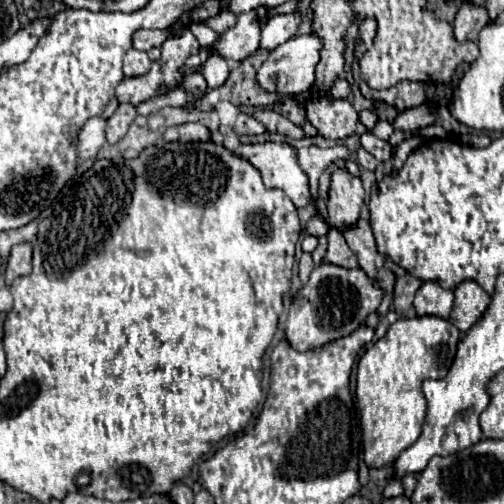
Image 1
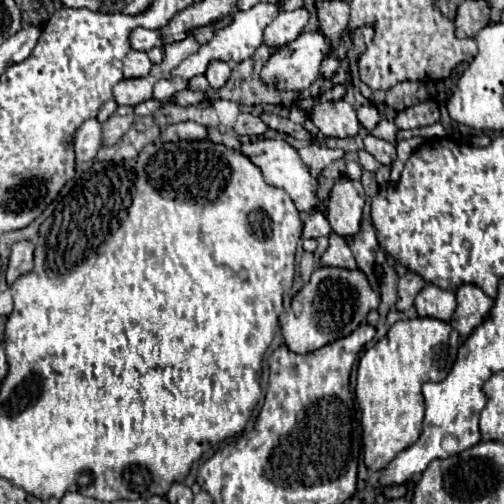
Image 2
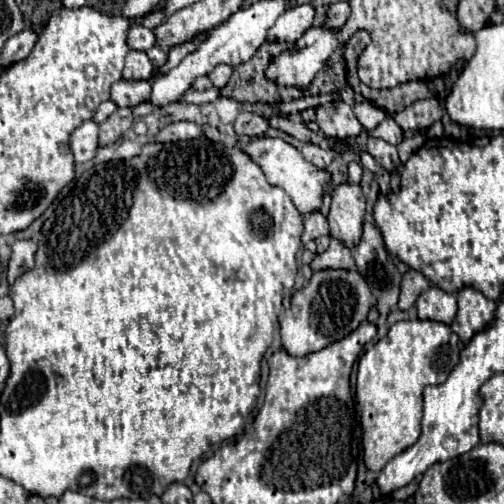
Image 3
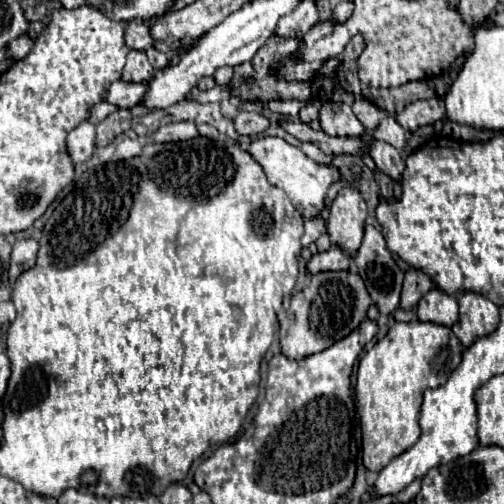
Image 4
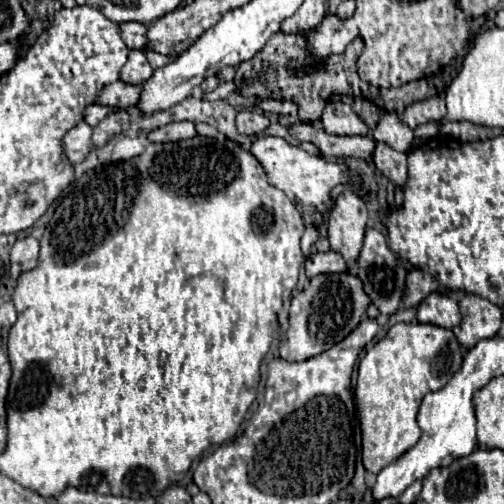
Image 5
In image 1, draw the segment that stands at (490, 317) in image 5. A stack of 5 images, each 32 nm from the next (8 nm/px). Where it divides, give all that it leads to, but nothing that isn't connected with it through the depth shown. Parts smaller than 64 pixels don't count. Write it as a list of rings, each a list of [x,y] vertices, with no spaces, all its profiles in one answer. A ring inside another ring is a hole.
[[[466,280],[454,288],[454,308],[450,312],[450,322],[460,330],[470,330],[472,324],[484,314],[490,304],[490,296],[474,280]]]

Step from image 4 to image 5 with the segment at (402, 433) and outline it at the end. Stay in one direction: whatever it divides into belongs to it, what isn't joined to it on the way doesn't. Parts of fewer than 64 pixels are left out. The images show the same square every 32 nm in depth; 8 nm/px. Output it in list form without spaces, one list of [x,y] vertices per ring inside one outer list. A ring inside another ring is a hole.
[[[420,322],[394,324],[386,338],[366,352],[358,366],[354,394],[362,428],[362,462],[368,472],[378,474],[418,442],[420,428],[416,414],[424,394],[444,388],[460,368],[462,356],[464,350],[452,330]]]

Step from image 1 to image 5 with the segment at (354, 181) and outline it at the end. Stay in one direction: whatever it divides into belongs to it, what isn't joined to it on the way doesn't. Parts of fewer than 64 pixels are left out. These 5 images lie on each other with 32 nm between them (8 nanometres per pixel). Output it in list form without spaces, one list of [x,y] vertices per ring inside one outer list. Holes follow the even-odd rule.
[[[344,190],[330,210],[328,218],[328,240],[332,250],[340,252],[348,266],[354,266],[366,230],[368,210],[364,200],[354,190]]]

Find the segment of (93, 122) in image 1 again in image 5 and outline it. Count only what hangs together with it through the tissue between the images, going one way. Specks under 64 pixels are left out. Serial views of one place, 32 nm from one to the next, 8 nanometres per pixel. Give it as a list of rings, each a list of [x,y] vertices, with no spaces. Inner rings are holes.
[[[80,122],[64,136],[64,152],[72,164],[82,162],[90,154],[92,150],[90,138],[92,138],[92,126],[86,122]]]

